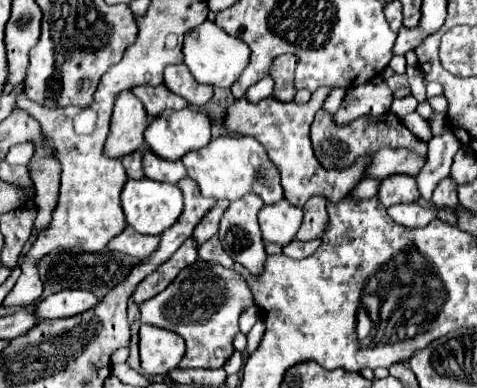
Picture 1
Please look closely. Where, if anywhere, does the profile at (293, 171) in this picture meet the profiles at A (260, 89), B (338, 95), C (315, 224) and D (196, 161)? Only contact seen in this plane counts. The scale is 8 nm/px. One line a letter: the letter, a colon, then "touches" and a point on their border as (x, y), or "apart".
A: touches (256, 101)
B: touches (326, 97)
C: touches (314, 195)
D: touches (267, 156)

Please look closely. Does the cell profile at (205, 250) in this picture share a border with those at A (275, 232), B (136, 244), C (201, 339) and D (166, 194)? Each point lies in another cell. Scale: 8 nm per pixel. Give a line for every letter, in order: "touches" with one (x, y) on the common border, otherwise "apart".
A: apart
B: apart
C: touches (215, 262)
D: apart

